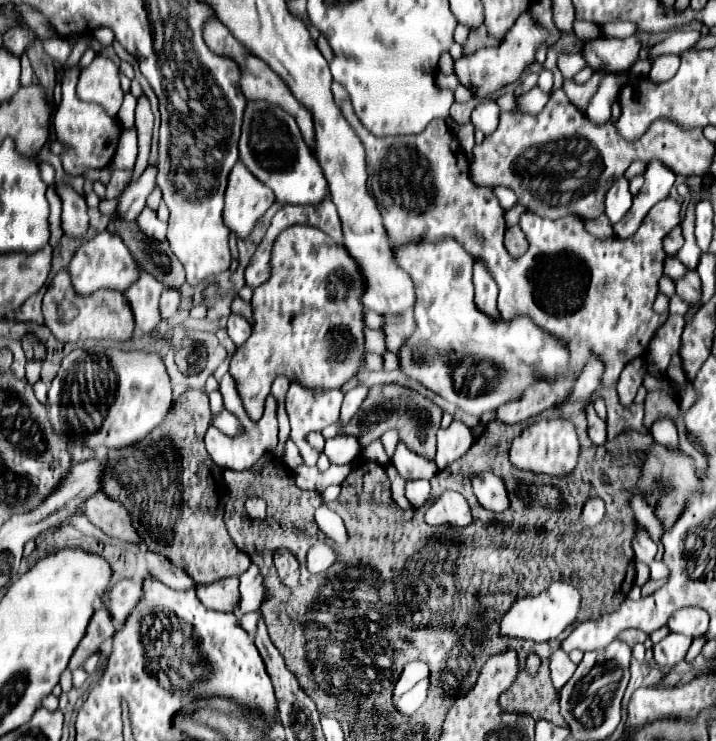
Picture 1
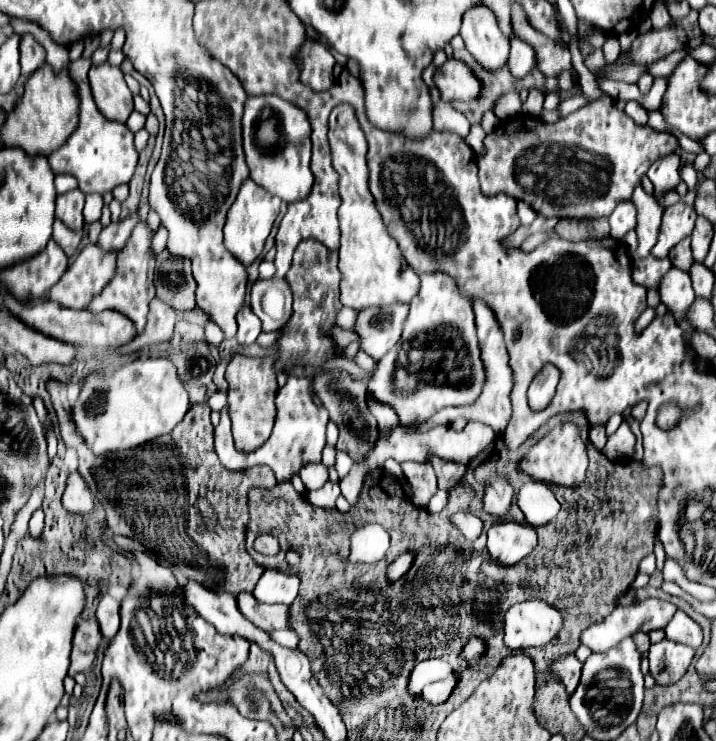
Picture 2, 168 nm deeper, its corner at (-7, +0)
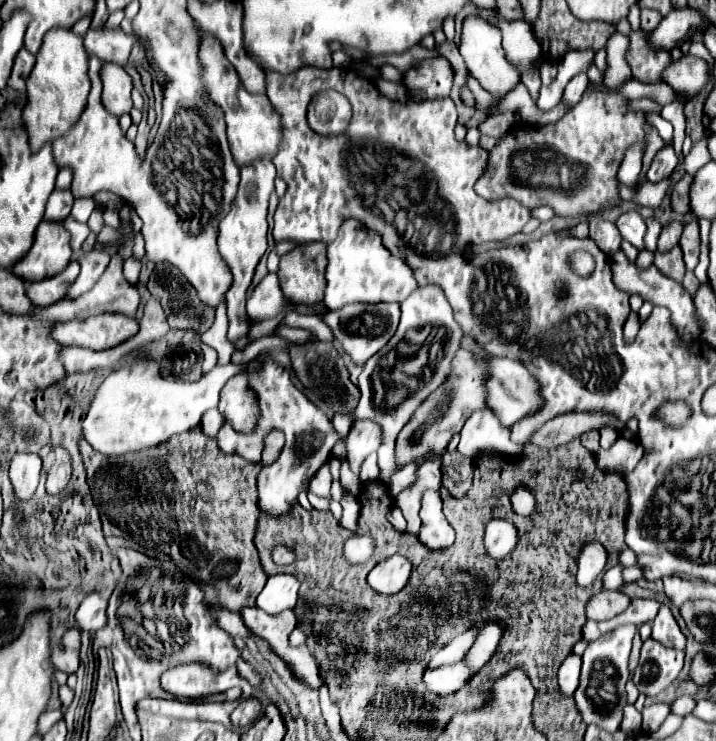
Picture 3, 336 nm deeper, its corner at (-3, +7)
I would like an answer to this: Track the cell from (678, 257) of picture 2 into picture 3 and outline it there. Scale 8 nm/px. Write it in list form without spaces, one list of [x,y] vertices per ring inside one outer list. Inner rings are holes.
[[[680,246],[668,250],[668,252],[654,252],[654,266],[668,278],[682,282],[684,278],[684,260],[682,260],[682,250]]]

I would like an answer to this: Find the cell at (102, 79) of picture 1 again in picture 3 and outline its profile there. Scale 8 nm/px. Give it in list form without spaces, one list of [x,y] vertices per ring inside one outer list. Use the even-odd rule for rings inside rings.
[[[102,64],[102,102],[108,112],[120,117],[129,113],[132,108],[132,98],[130,92],[134,88],[132,78],[126,74],[126,70],[120,64]]]

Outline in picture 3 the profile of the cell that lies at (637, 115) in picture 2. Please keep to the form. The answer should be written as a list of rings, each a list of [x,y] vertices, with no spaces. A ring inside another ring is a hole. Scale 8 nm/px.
[[[649,114],[646,120],[650,122],[658,131],[659,136],[665,144],[671,142],[673,138],[673,126],[667,120],[664,120],[660,114]]]

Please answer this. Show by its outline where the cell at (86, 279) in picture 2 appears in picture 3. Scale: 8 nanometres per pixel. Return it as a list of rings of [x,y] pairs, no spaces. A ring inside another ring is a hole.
[[[70,262],[68,268],[64,272],[60,272],[60,274],[56,274],[54,278],[46,278],[46,280],[28,284],[26,286],[26,296],[30,298],[30,302],[34,306],[40,306],[40,308],[50,306],[50,304],[62,300],[64,290],[68,290],[68,286],[72,284],[72,280],[70,280],[68,274],[74,274],[74,278],[76,278],[78,270],[80,270],[78,262]]]

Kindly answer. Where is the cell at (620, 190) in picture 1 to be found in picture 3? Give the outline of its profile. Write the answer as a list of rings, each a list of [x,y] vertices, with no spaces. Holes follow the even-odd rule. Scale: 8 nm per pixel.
[[[636,210],[622,214],[622,216],[616,220],[616,226],[618,226],[622,238],[628,240],[634,248],[638,248],[640,252],[646,248],[646,246],[644,246],[646,224],[644,224],[644,220],[640,218],[640,214],[638,214]]]

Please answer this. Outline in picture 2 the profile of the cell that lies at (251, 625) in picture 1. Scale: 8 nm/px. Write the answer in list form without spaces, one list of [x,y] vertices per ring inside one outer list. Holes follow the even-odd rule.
[[[284,629],[284,631],[268,631],[268,635],[278,643],[278,645],[282,645],[282,647],[296,647],[296,643],[298,643],[298,639],[296,639],[296,635],[290,631],[290,629]]]

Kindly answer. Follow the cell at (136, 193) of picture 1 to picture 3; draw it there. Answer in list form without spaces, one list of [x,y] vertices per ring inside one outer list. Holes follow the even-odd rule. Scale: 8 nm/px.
[[[96,250],[86,252],[80,258],[80,274],[74,280],[74,284],[68,288],[64,298],[78,298],[78,296],[86,294],[100,280],[100,276],[104,274],[104,270],[108,266],[108,260],[110,260],[110,256],[104,250],[102,252],[96,252]]]

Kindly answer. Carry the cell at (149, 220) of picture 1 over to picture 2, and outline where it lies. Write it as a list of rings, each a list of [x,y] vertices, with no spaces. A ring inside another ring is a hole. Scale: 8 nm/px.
[[[142,221],[142,223],[136,225],[136,229],[132,231],[132,235],[126,241],[124,249],[118,255],[118,273],[112,279],[112,285],[106,285],[106,289],[98,297],[94,297],[92,305],[88,307],[92,311],[120,309],[120,313],[124,313],[126,317],[130,317],[134,321],[138,333],[144,331],[144,327],[146,327],[146,315],[148,315],[148,305],[156,297],[156,289],[154,289],[156,255],[152,251],[152,237],[154,237],[154,231],[148,227],[146,221]],[[132,251],[136,253],[136,257],[132,257]]]

